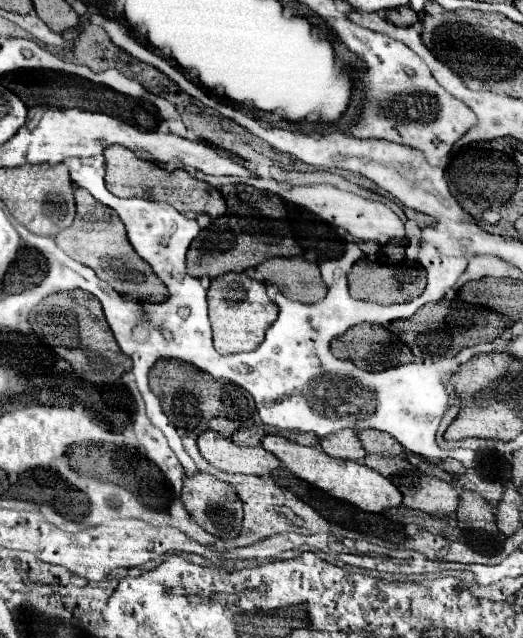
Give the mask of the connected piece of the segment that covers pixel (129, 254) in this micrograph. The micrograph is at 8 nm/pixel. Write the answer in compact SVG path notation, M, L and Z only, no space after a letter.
M76 188L74 198L76 198L76 218L70 228L62 230L56 236L56 244L78 262L90 266L100 280L108 282L122 296L128 296L132 300L148 300L156 304L164 302L168 298L164 282L156 278L150 264L142 260L130 246L126 238L126 228L122 226L118 214L114 214L114 210L94 200L94 196L88 190Z

